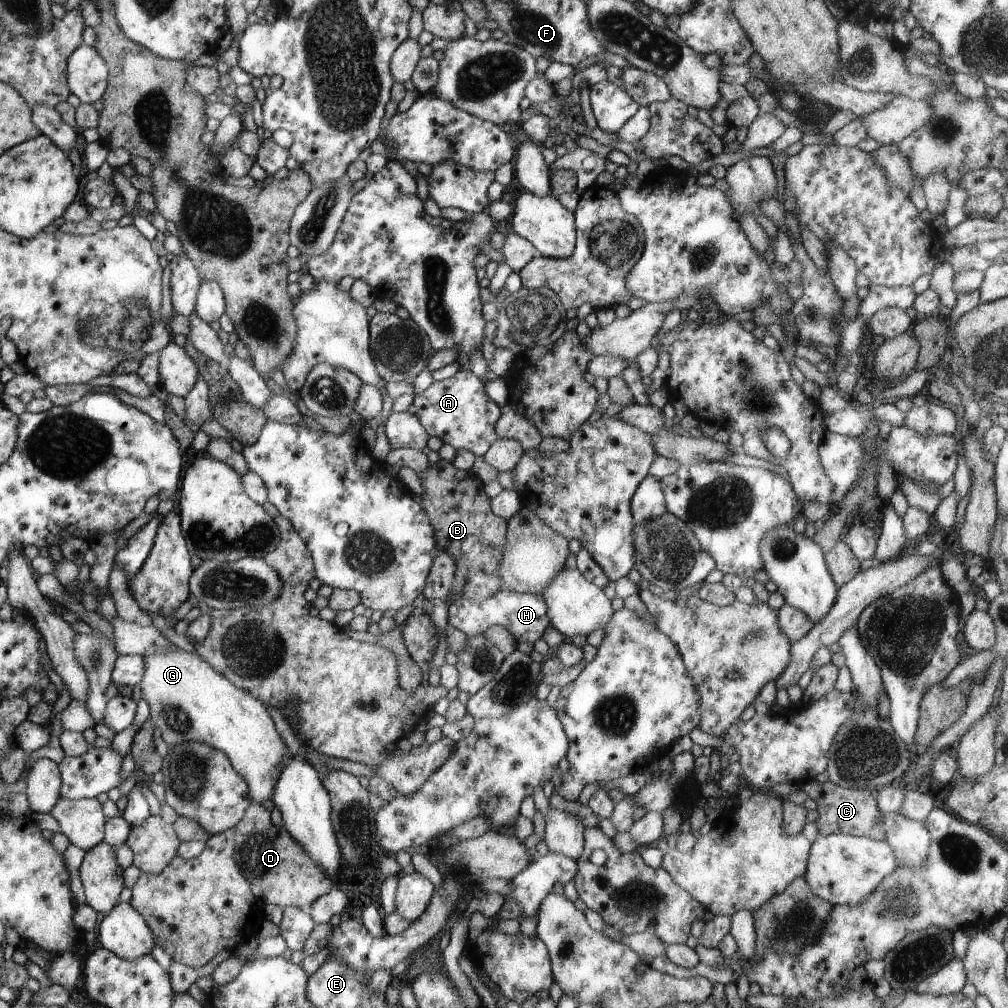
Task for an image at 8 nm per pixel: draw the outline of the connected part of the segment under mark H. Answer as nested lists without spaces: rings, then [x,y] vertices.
[[[502,588],[495,595],[487,597],[480,603],[468,600],[468,598],[452,597],[449,599],[448,605],[448,626],[462,630],[468,638],[482,635],[490,626],[504,626],[518,643],[530,642],[532,644],[542,638],[544,630],[551,625],[547,615],[546,601],[542,595],[532,593],[517,593]]]

